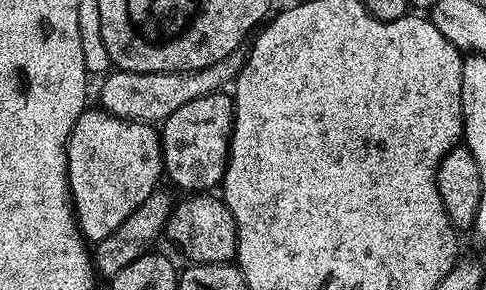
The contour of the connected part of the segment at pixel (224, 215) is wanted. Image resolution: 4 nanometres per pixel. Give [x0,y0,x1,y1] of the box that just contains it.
[166,191,238,265]

